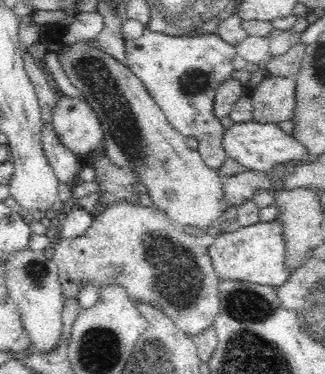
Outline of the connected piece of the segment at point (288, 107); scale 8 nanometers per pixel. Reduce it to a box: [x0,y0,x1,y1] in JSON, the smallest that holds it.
[251,77,295,124]

